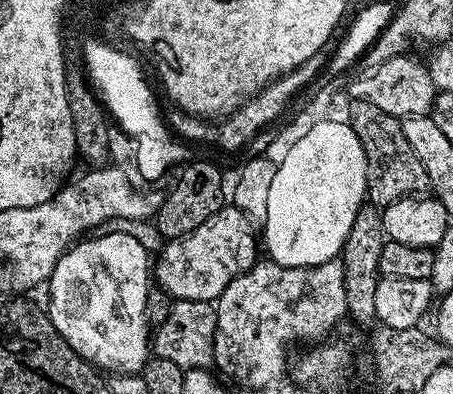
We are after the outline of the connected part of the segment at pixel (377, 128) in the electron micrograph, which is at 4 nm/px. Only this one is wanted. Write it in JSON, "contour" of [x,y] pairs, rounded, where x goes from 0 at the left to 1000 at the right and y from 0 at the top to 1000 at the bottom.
{"contour":[[[777,254],[770,282],[773,322],[797,353],[797,373],[810,406],[810,495],[808,508],[830,525],[865,520],[887,500],[914,500],[945,487],[947,444],[932,421],[903,355],[887,330],[890,310],[879,297],[841,282],[830,264],[810,256]]]}

